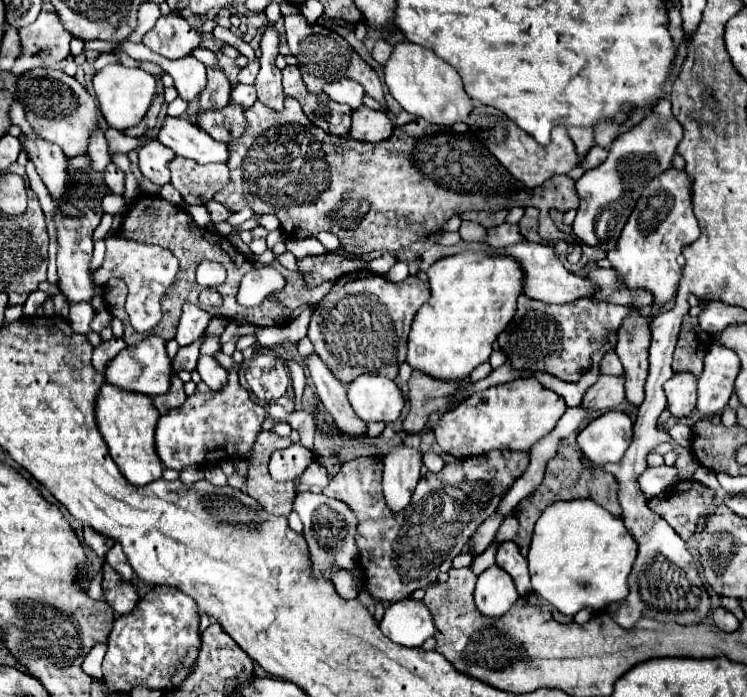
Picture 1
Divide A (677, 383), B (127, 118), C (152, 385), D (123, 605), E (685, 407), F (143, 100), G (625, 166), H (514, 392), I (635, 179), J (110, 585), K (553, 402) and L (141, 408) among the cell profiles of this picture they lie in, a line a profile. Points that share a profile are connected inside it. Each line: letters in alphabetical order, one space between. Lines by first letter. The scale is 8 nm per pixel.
A E
B F
C
D J
G I
H K
L

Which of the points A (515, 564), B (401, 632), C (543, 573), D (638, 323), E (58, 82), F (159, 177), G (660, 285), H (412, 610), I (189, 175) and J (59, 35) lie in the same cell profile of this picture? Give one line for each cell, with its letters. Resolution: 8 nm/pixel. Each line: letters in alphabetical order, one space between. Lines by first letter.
A
B H
C
D
E
F
G
I
J

